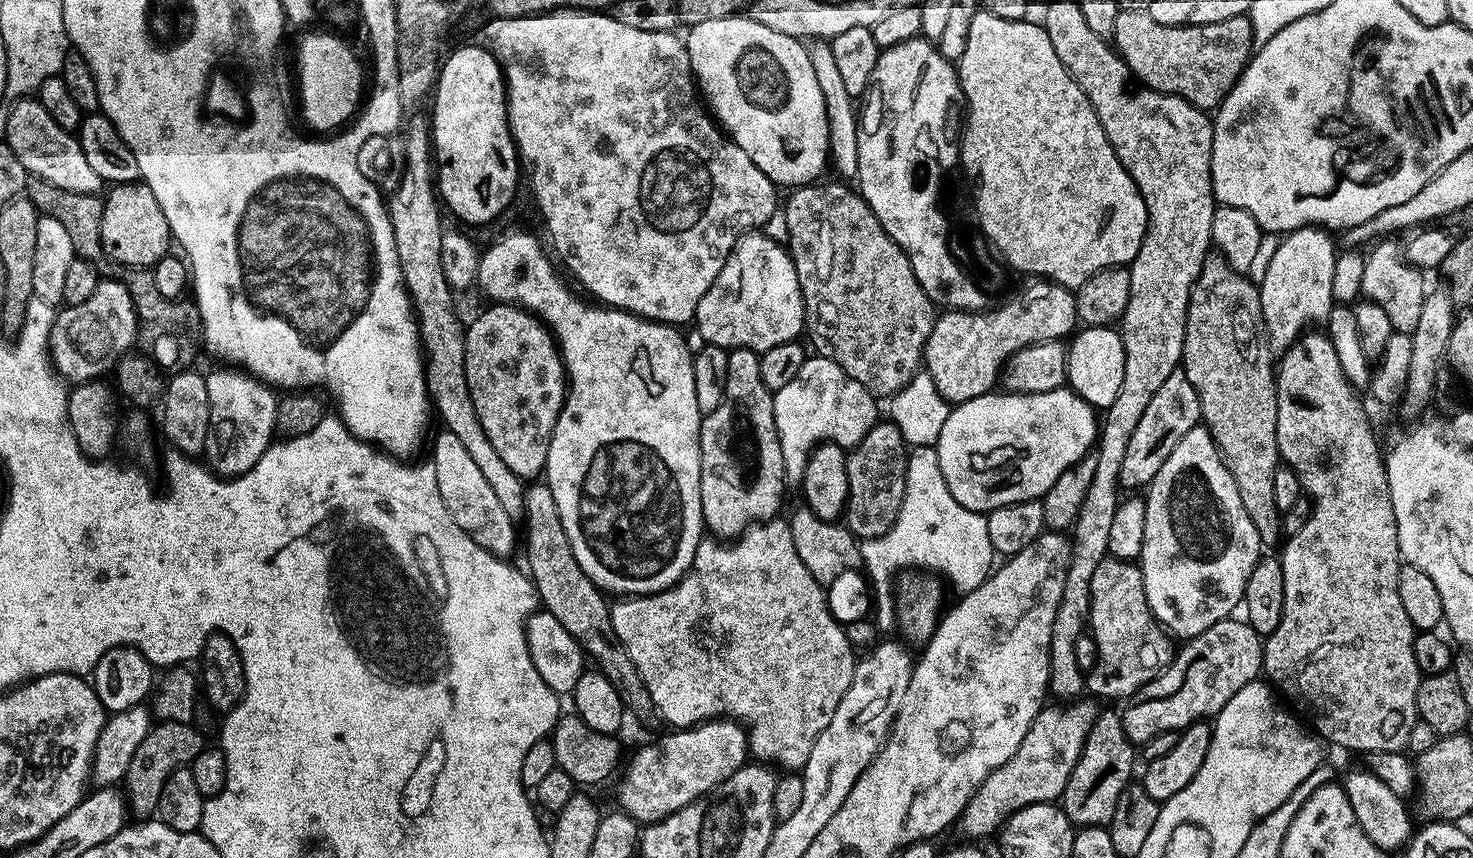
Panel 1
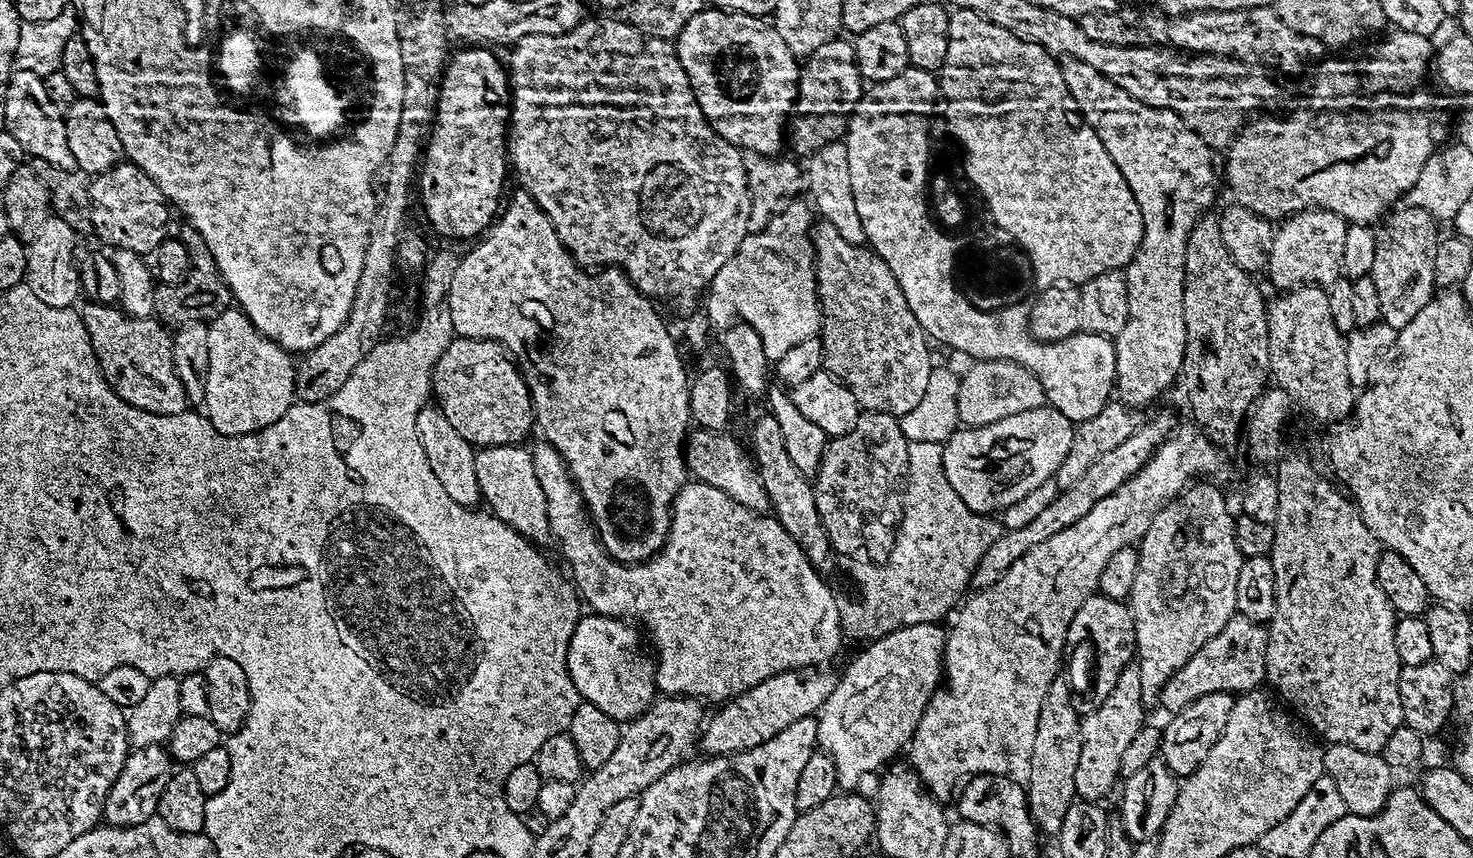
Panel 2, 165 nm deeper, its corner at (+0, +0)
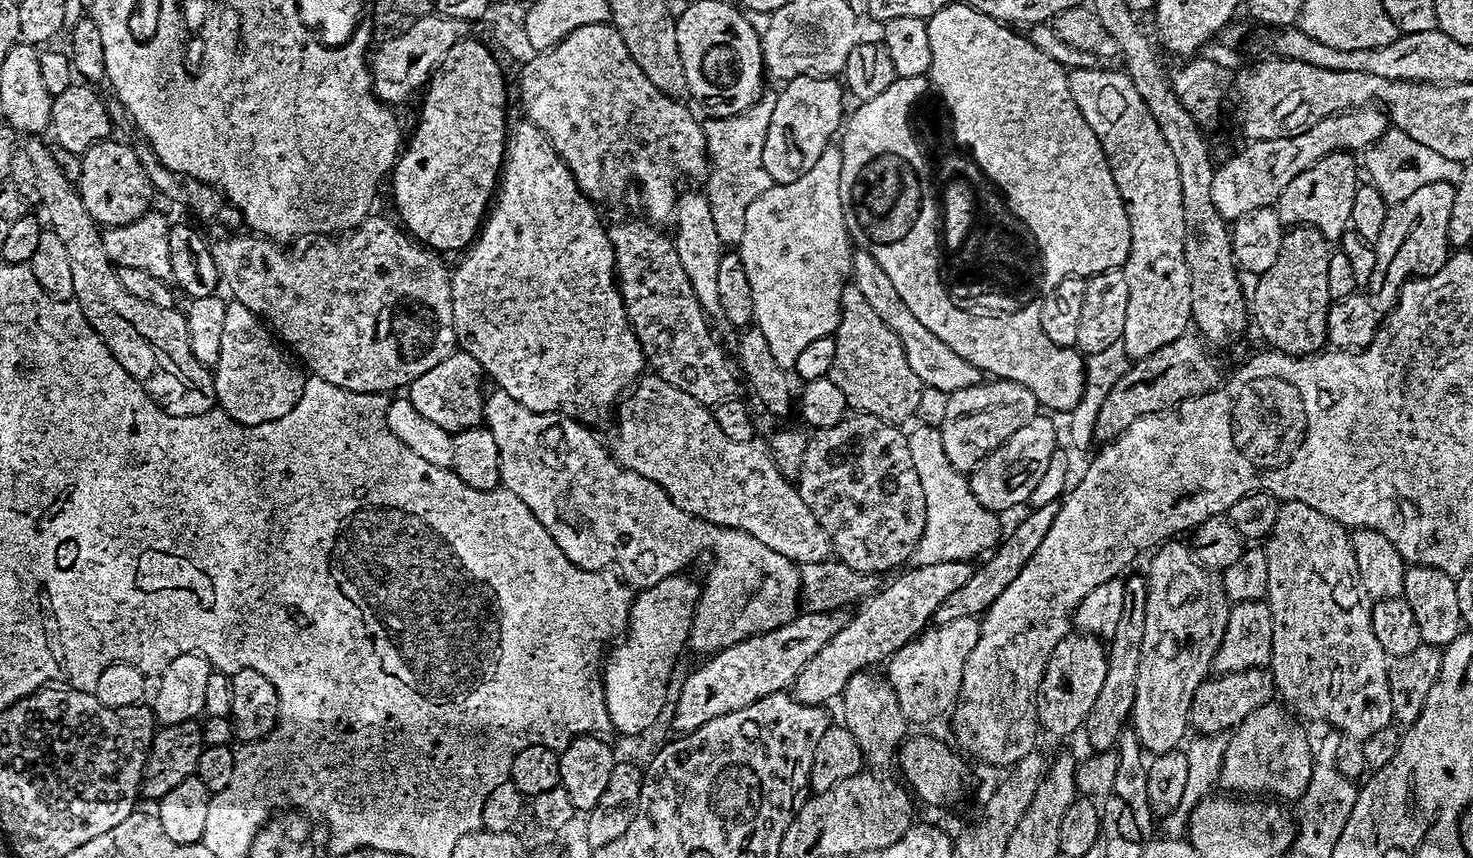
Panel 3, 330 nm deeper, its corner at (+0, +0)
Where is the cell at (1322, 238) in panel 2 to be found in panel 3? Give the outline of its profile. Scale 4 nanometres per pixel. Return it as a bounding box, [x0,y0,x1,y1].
[1275,150,1358,242]

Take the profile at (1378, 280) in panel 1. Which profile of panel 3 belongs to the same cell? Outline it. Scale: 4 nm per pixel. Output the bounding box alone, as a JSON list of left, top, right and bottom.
[1366,182,1455,314]

